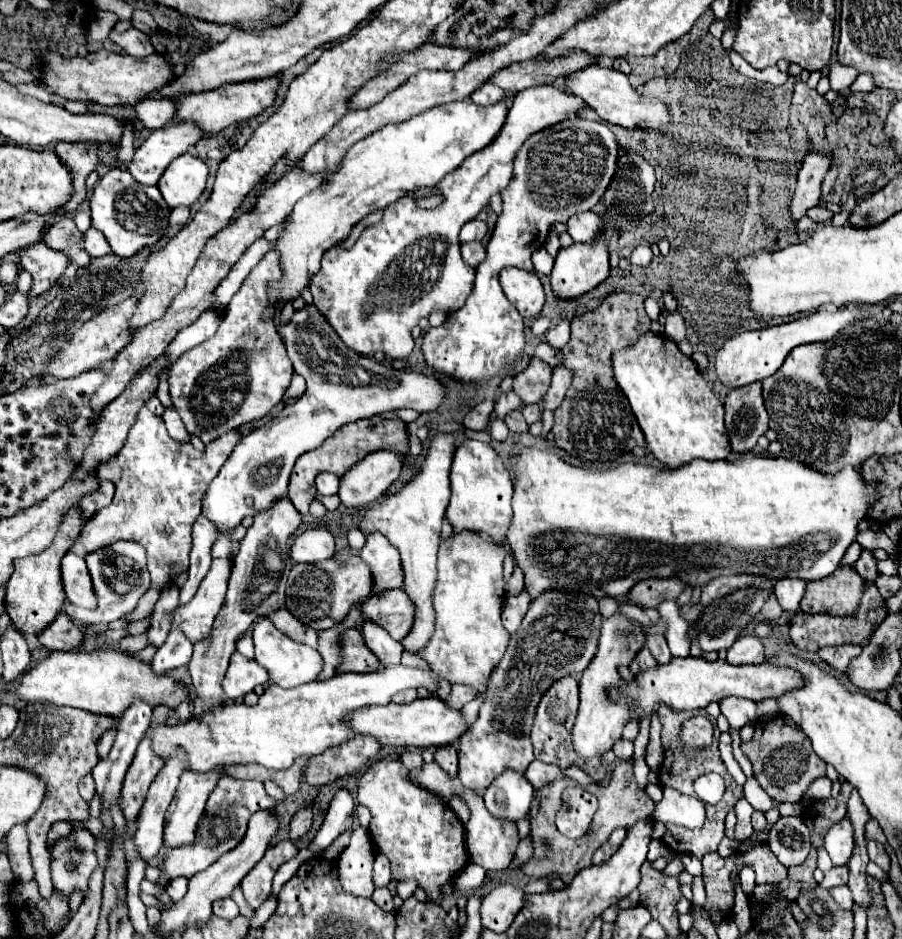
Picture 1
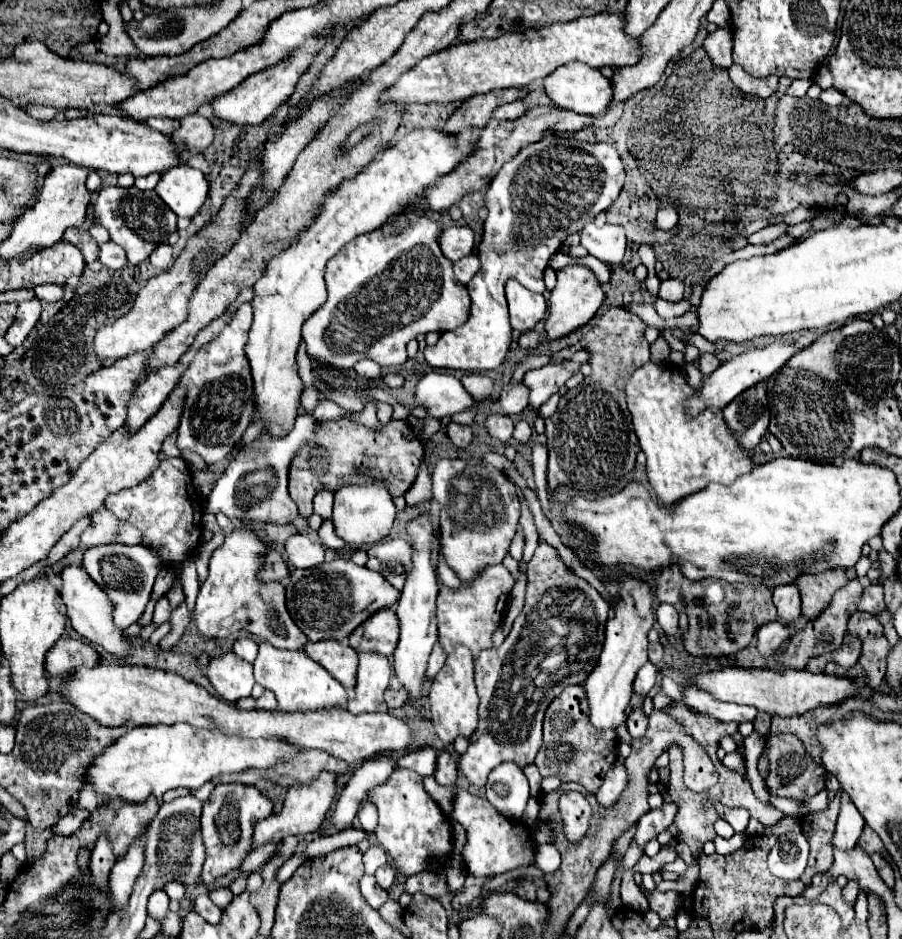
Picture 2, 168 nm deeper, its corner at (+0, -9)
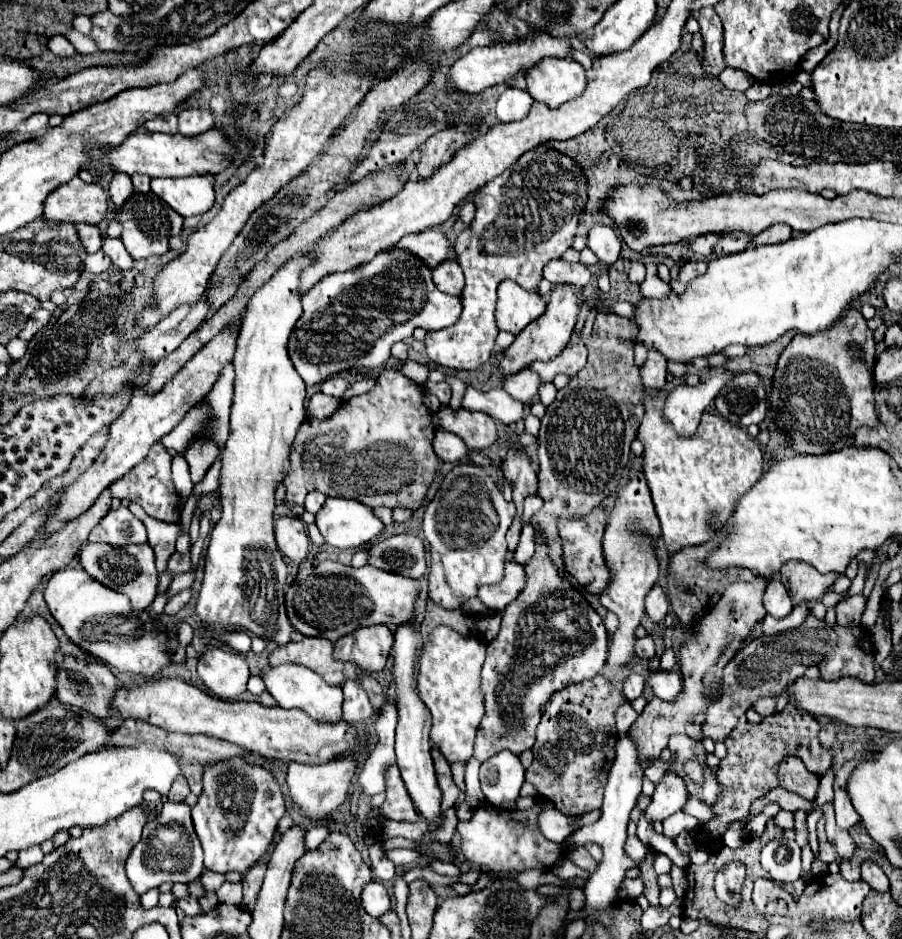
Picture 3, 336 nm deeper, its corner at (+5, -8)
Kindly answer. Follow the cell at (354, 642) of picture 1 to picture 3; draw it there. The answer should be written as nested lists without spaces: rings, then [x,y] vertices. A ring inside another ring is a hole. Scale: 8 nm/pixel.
[[[302,638],[298,642],[288,642],[282,648],[276,648],[270,654],[270,664],[278,666],[278,662],[296,662],[302,666],[310,666],[314,672],[322,674],[324,680],[332,686],[342,686],[344,662],[334,658],[334,644],[326,638]]]

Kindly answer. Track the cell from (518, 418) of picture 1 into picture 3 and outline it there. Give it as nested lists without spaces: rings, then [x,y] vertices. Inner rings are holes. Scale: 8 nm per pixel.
[[[444,408],[438,410],[438,416],[440,426],[458,434],[470,450],[484,450],[498,438],[496,420],[484,412],[470,412],[462,408],[458,412],[452,412],[450,408]]]

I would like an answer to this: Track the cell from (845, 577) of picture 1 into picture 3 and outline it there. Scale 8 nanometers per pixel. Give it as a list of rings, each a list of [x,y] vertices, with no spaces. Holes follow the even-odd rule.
[[[788,562],[780,570],[780,576],[782,576],[780,580],[790,592],[792,602],[798,606],[802,602],[812,604],[820,600],[830,590],[838,574],[834,572],[822,574],[814,566],[808,566],[804,562]]]

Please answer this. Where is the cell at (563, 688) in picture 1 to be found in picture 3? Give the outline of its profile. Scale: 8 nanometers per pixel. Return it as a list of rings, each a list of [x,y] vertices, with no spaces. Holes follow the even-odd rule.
[[[604,676],[566,686],[552,694],[536,730],[534,762],[526,770],[526,780],[568,816],[578,816],[600,808],[608,772],[614,762],[614,742],[618,740],[614,712],[624,702],[622,692]]]

